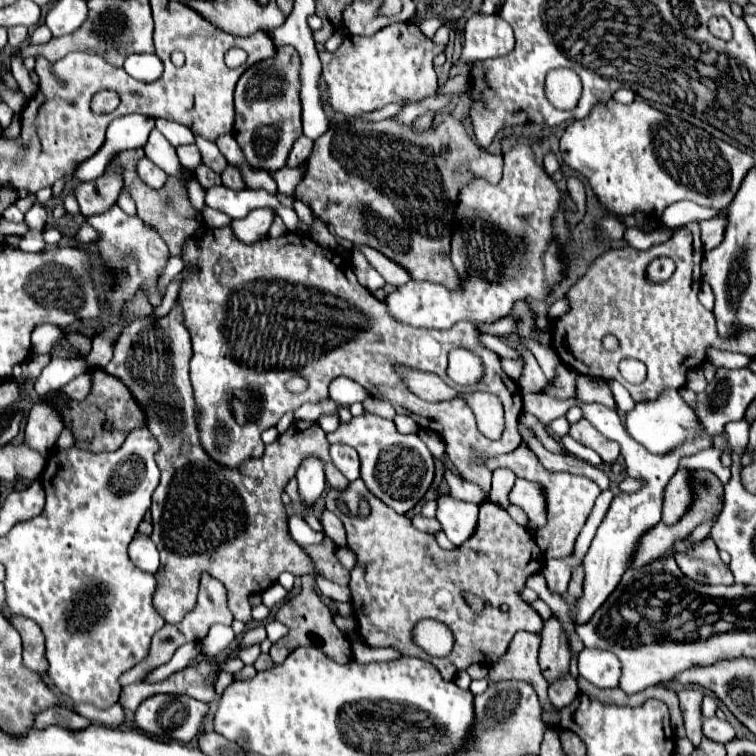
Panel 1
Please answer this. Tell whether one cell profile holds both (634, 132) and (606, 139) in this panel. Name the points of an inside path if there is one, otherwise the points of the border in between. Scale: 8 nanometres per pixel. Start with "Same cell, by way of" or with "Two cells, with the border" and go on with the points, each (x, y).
Same cell, by way of (607, 140)

